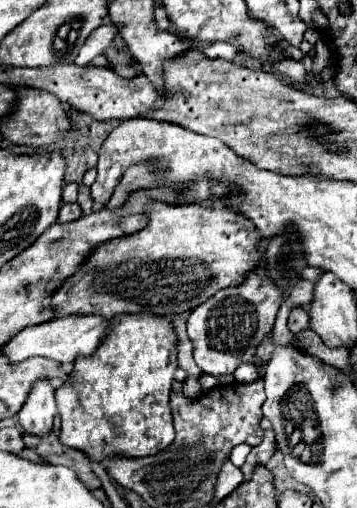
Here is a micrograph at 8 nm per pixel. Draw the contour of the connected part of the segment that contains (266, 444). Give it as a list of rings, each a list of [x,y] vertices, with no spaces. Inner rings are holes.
[[[266,430],[266,436],[264,436],[262,444],[258,444],[258,446],[252,448],[250,456],[246,458],[246,464],[242,466],[242,474],[244,474],[244,478],[250,480],[254,468],[260,466],[260,464],[266,464],[266,462],[272,458],[272,454],[274,454],[274,434],[272,434],[270,430]]]

